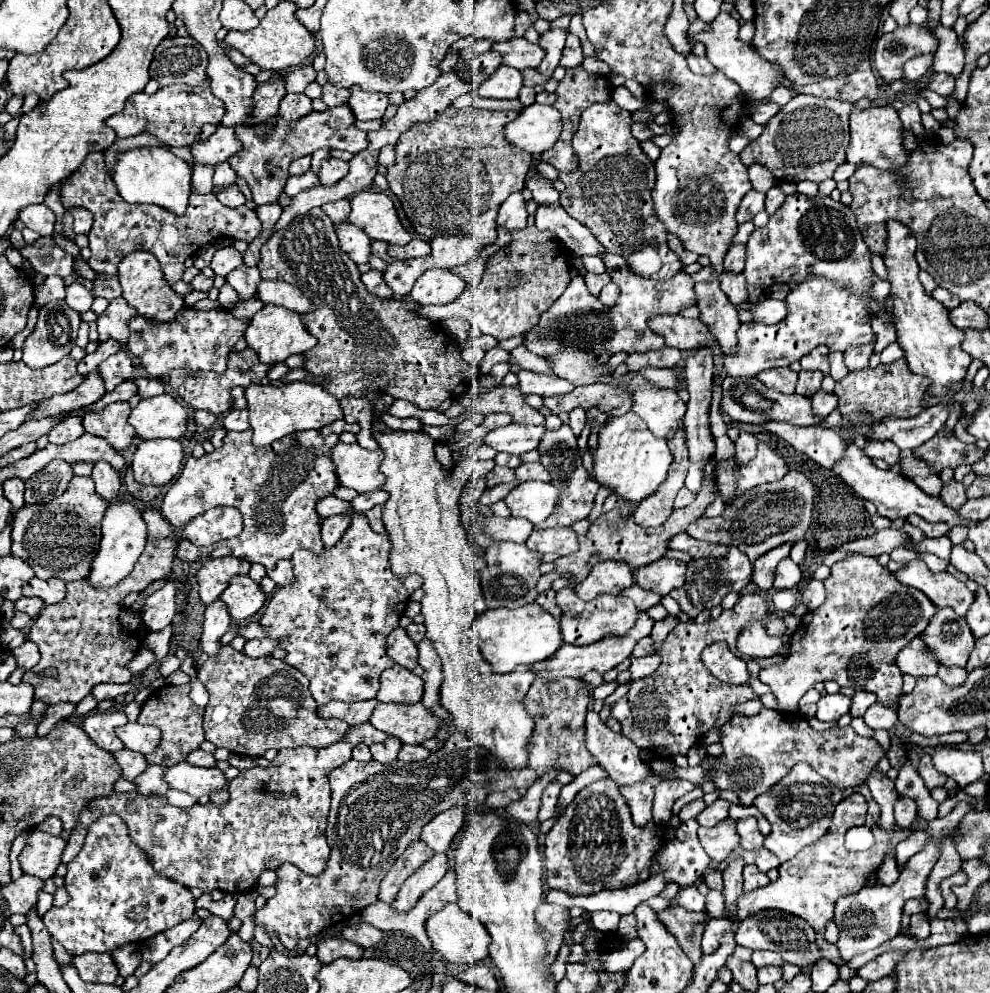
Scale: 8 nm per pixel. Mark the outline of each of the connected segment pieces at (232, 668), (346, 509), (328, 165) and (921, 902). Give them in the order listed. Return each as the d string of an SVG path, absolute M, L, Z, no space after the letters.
M227 645L219 657L207 659L197 675L211 695L203 717L205 737L231 753L261 757L267 749L293 749L301 745L321 749L341 741L351 727L339 719L325 721L317 717L317 703L309 693L309 679L283 659L271 655L253 659Z
M329 495L329 497L325 497L325 499L321 499L317 503L317 513L321 517L333 517L333 515L339 515L339 513L353 515L353 511L355 509L353 509L353 505L349 501L341 501L341 499L333 497L333 495Z
M327 157L321 163L321 171L319 171L319 179L321 183L337 183L341 177L345 177L349 171L349 163L343 159L333 159Z
M921 897L921 899L909 899L905 903L905 907L903 907L903 913L911 917L911 915L915 915L919 911L927 911L927 907L929 907L929 903L927 903L925 897Z

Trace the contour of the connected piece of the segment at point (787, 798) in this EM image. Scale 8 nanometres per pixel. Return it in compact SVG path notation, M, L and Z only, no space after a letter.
M797 763L787 777L783 777L775 787L771 787L767 793L757 797L757 809L767 817L767 821L771 823L771 833L765 837L765 847L777 855L777 859L789 861L793 859L805 845L809 845L811 841L817 841L829 827L831 823L831 813L835 811L835 805L845 799L847 795L859 791L861 795L865 795L867 803L869 803L869 813L867 813L867 825L873 825L875 821L879 821L879 805L877 801L871 797L871 791L865 783L861 783L859 787L847 787L847 789L839 789L831 783L827 783L827 779L823 779L819 773L815 773L807 763Z

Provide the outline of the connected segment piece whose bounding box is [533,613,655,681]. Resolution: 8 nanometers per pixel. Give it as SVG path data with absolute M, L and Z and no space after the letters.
M639 613L639 619L635 623L635 627L619 637L619 639L601 639L599 643L591 643L587 647L575 647L575 645L563 645L557 653L555 653L555 659L547 659L547 663L541 665L533 665L533 671L537 677L545 679L545 681L557 681L557 679L563 679L563 677L575 677L575 679L581 679L585 677L589 671L597 671L597 673L607 673L611 671L615 665L619 665L623 659L627 659L635 647L635 643L643 637L647 637L651 633L651 627L653 627L653 619L647 615L647 613Z

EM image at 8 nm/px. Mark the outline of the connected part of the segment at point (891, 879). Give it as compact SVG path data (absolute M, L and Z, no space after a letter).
M887 855L887 857L885 857L885 863L882 864L877 873L877 877L883 884L891 885L898 879L899 875L900 871L897 867L897 859L895 859L895 855Z

